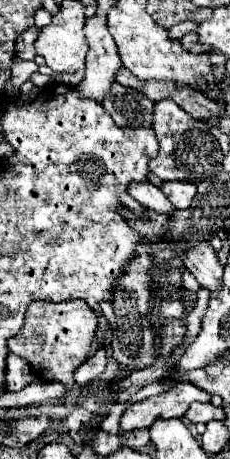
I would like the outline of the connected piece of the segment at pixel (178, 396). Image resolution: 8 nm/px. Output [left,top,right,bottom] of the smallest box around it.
[121,382,211,432]

